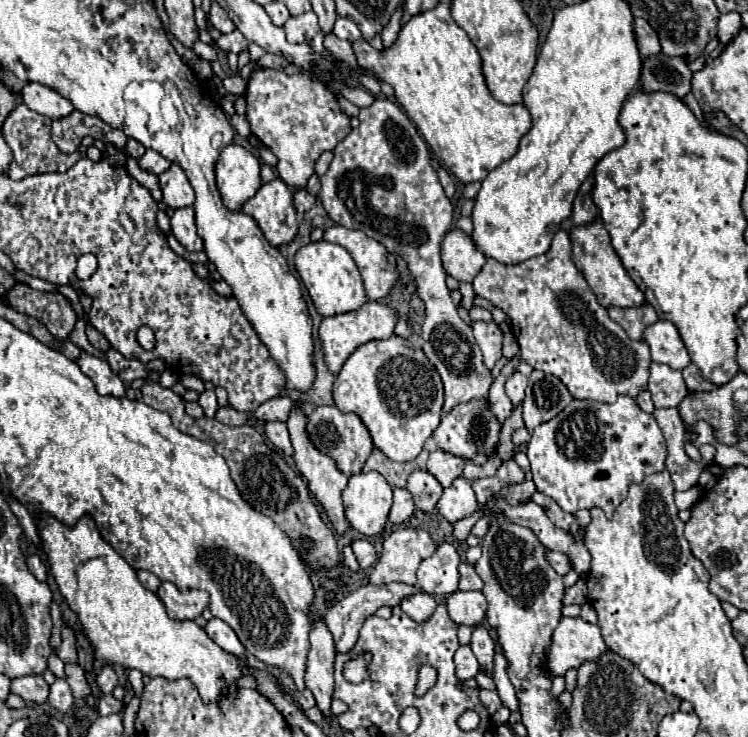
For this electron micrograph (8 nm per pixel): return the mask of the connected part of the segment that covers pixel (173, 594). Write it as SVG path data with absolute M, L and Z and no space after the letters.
M161 582L157 596L165 604L169 616L175 620L195 620L207 608L207 592L189 590L181 592L173 582Z

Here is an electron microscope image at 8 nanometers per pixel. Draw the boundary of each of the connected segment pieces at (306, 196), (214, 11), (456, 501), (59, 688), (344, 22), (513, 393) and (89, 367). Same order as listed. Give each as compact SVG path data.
M297 190L295 196L293 196L293 204L295 204L295 210L303 214L303 212L307 212L309 208L313 208L315 198L313 198L307 190Z
M217 2L211 4L211 10L209 10L209 22L211 22L213 28L217 28L217 30L223 32L223 34L235 30L235 24L229 20L227 12L225 12Z
M463 476L455 478L455 482L443 490L443 496L437 502L437 510L451 524L473 514L477 510L477 500L475 500L475 492L471 488L471 482Z
M55 680L55 684L51 684L51 694L47 700L55 710L59 712L69 712L73 708L73 696L71 696L71 688L65 680Z
M337 18L335 26L333 26L333 34L335 34L337 38L341 38L341 40L349 40L349 42L361 38L359 28L357 28L355 22L349 20L349 18Z
M515 372L507 382L505 382L505 392L509 396L509 400L517 406L521 404L523 396L525 396L525 386L527 386L527 376Z
M81 354L81 358L77 360L81 372L85 376L89 376L97 388L99 394L109 394L115 398L125 398L125 384L121 382L121 378L109 368L109 364L105 360L99 360L95 356L89 354Z

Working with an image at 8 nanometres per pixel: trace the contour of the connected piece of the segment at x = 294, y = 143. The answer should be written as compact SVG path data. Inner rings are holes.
M257 68L247 82L245 100L251 132L277 156L277 176L289 188L305 188L321 152L333 150L351 132L349 116L341 112L337 94L309 76L287 76L281 70Z

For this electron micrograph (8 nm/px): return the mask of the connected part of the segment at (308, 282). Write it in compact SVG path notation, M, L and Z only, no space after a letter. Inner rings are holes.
M311 242L297 250L295 254L295 268L321 316L335 316L343 312L351 312L361 308L367 302L367 294L363 290L361 274L351 258L351 254L341 248L339 244L331 242Z

